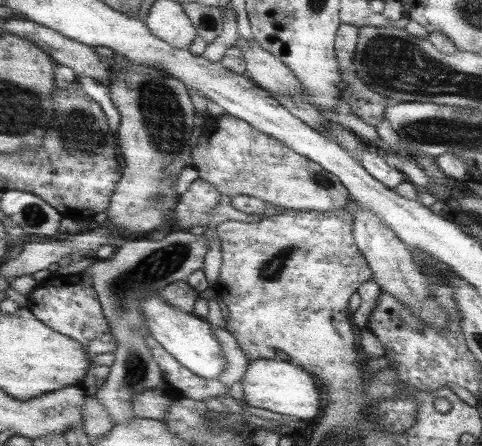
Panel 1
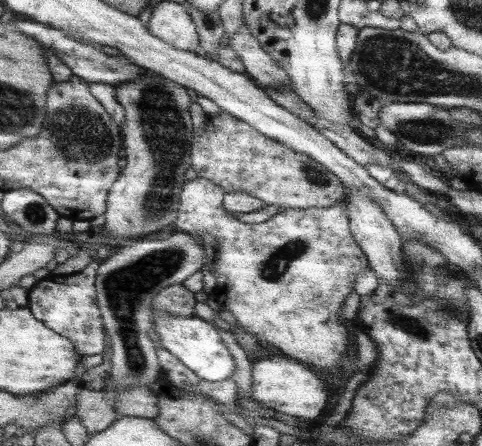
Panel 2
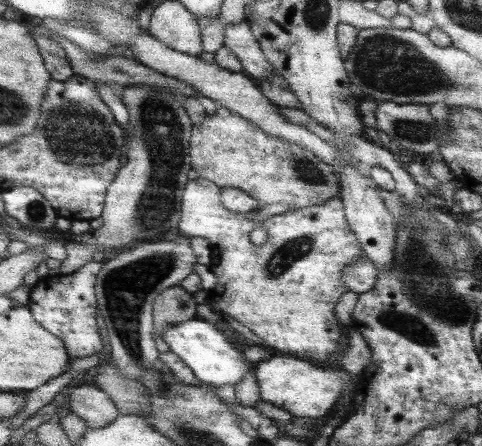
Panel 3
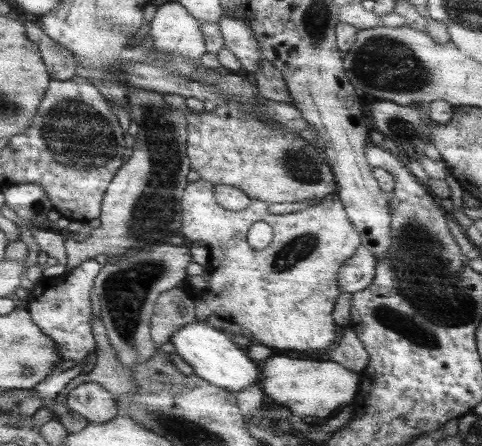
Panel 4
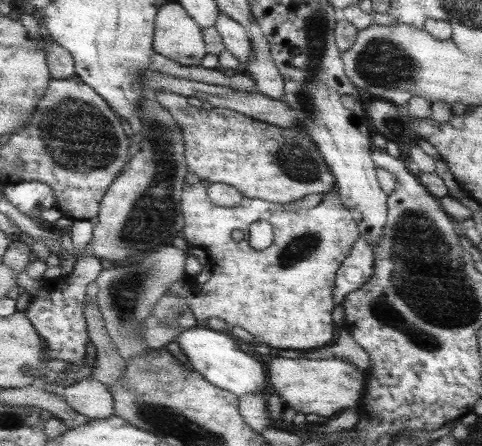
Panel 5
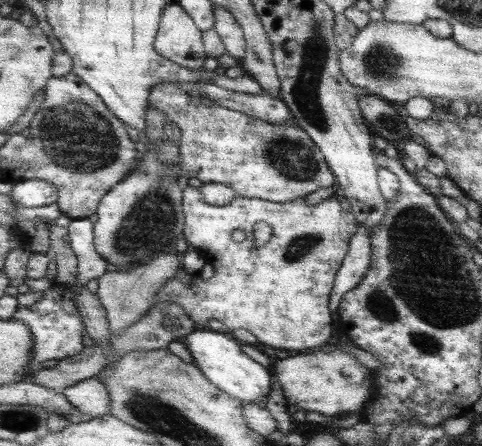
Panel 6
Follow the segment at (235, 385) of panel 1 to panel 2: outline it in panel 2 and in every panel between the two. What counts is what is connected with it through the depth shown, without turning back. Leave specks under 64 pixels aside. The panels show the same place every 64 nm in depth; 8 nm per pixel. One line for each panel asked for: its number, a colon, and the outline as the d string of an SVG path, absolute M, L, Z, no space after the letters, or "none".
2: M221 332L223 334L223 344L227 346L227 350L231 352L233 356L233 362L235 362L235 372L231 376L231 380L237 384L237 392L243 394L243 398L251 398L251 390L253 390L253 384L251 384L251 372L253 372L253 360L247 356L247 352L241 348L241 344L235 342L235 338L229 334L229 332Z

